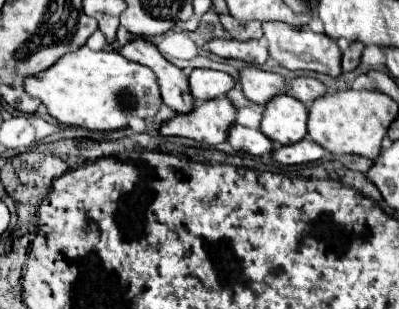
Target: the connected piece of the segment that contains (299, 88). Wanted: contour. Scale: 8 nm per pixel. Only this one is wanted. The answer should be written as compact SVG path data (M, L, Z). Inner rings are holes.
M297 77L289 83L291 83L291 95L305 105L311 105L315 99L319 99L327 93L327 87L313 77Z

